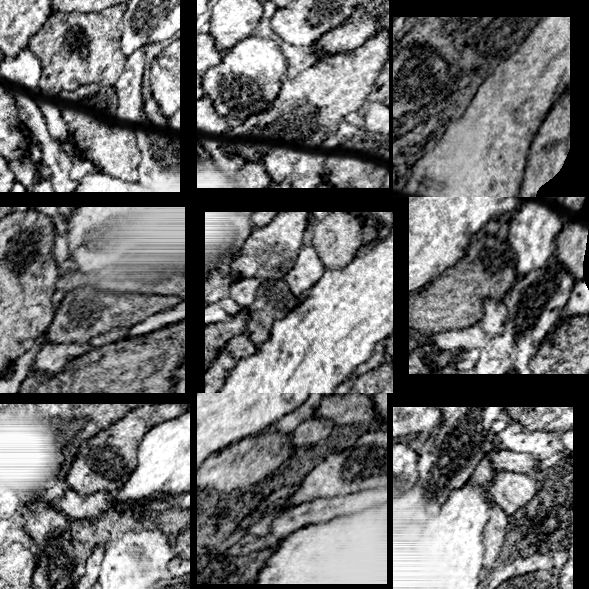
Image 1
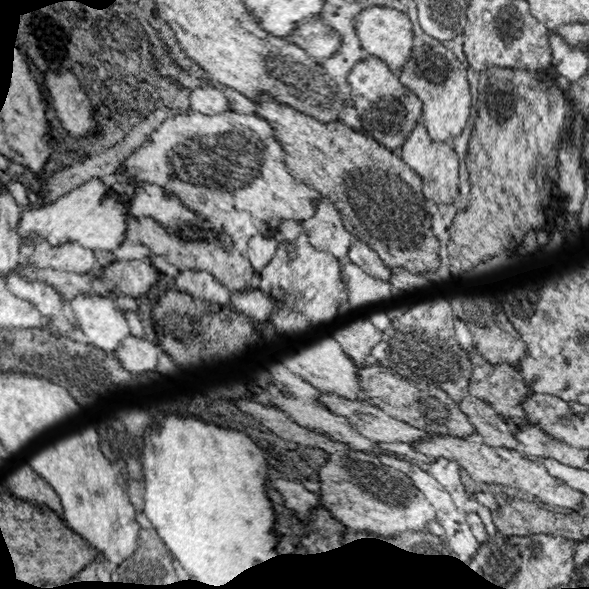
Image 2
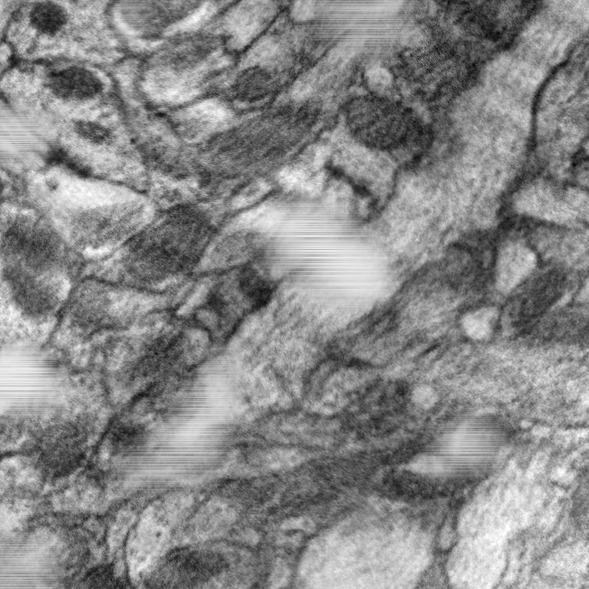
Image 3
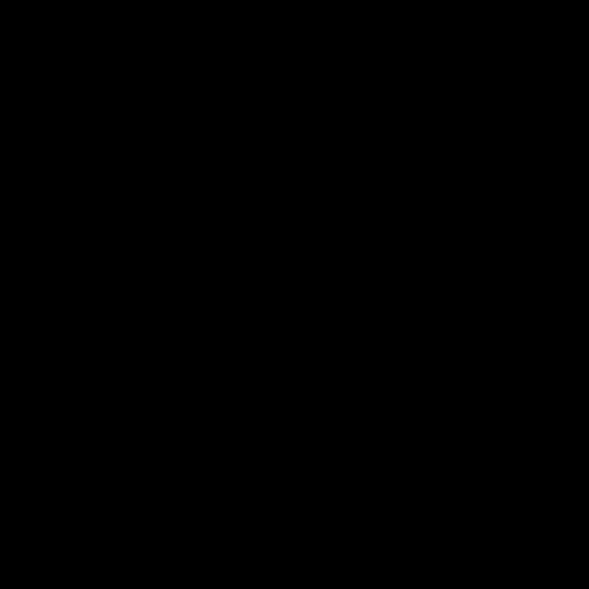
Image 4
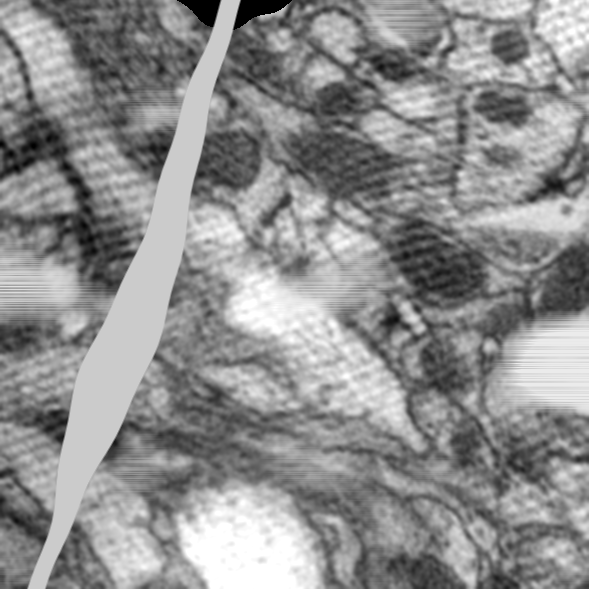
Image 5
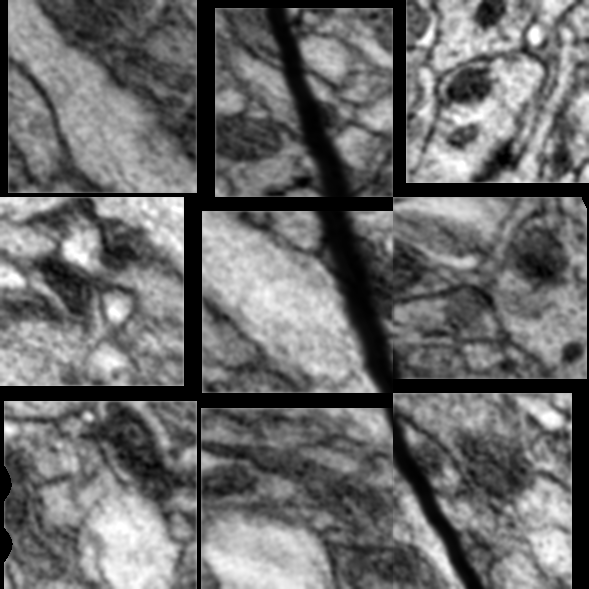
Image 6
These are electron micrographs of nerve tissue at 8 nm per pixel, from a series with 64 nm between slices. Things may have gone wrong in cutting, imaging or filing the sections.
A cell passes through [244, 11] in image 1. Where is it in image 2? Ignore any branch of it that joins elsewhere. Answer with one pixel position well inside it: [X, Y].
[385, 32]

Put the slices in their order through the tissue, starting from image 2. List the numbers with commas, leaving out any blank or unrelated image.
2, 5, 3, 6, 1

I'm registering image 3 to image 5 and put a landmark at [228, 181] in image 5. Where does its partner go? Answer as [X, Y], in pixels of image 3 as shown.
[392, 144]

